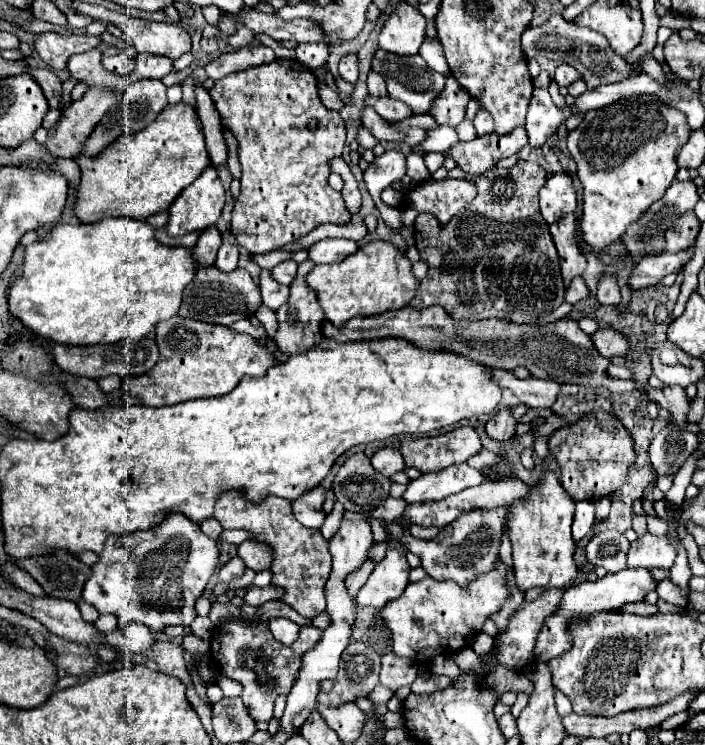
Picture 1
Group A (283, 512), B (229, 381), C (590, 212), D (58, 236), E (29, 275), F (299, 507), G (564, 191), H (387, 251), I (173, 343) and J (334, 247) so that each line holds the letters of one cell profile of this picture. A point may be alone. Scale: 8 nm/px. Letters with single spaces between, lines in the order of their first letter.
A
B I
C
D E
F
G
H
J

